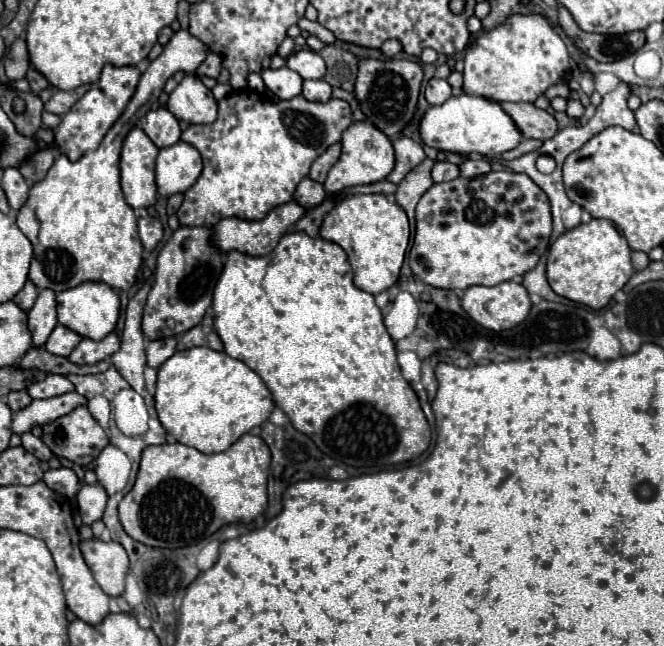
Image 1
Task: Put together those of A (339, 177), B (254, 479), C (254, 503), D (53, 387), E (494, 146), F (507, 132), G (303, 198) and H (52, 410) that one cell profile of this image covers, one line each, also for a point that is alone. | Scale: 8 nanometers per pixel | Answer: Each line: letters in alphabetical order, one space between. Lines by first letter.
A
B C
D
E F
G
H

